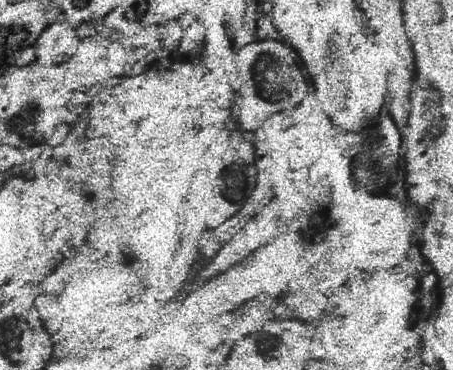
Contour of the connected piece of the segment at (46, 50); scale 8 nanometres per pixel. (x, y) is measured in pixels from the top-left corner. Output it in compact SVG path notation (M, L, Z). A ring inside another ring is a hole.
M67 21L51 23L39 37L37 49L39 49L39 61L45 65L55 65L69 61L81 43L81 37L73 25L67 25Z

